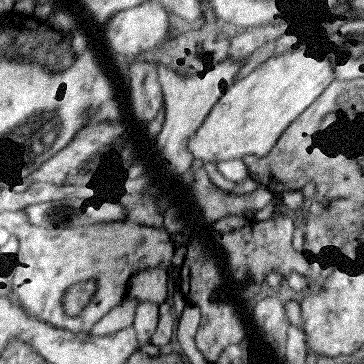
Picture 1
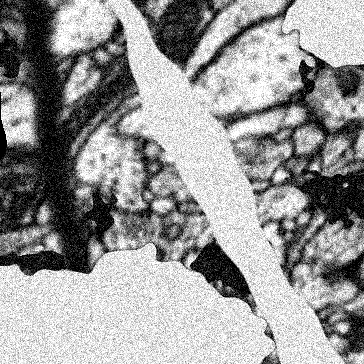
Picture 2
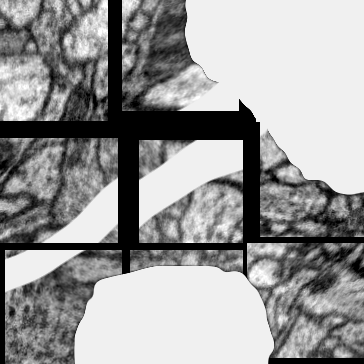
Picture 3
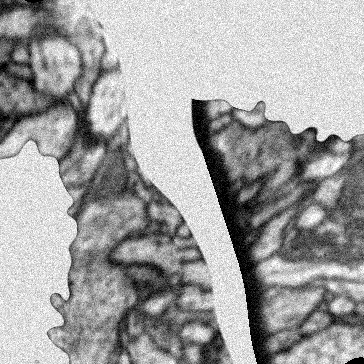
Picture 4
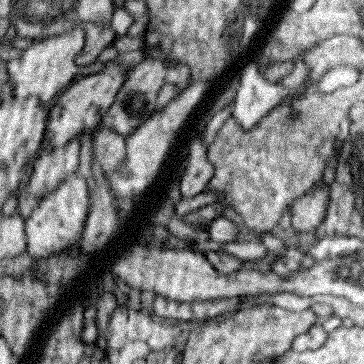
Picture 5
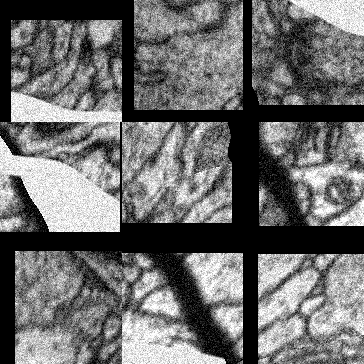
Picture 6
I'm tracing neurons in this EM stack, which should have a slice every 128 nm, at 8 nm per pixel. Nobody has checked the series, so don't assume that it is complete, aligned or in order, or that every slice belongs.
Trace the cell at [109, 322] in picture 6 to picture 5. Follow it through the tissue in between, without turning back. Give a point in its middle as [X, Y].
[257, 96]

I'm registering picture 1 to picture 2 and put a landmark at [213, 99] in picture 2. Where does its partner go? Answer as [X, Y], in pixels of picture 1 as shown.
[190, 148]

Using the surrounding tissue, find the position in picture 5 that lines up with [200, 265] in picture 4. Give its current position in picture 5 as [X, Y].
[155, 260]

